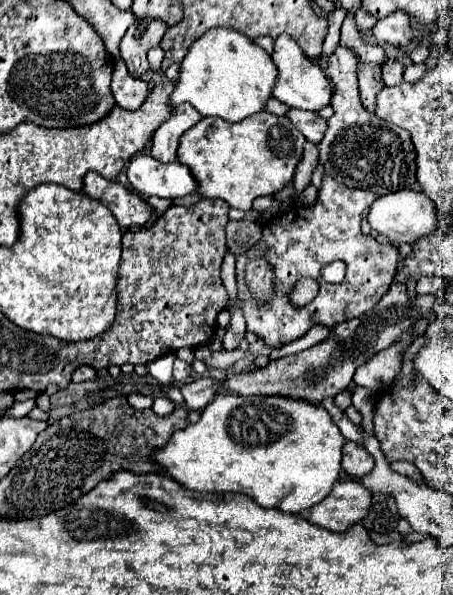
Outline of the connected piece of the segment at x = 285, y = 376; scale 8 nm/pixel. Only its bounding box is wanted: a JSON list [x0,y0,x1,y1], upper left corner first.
[181,283,435,409]

